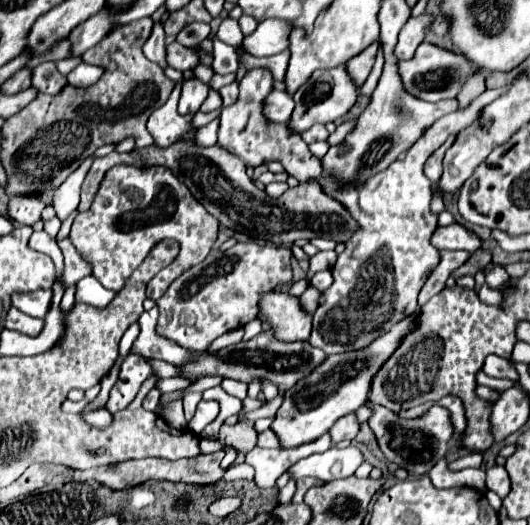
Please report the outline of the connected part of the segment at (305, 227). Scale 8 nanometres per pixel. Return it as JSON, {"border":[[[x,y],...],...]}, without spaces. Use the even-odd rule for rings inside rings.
{"border":[[[179,141],[175,147],[147,147],[147,149],[135,149],[131,153],[109,153],[103,159],[97,159],[81,189],[81,203],[79,211],[87,211],[97,195],[99,183],[103,181],[103,175],[113,165],[133,165],[133,167],[151,167],[151,165],[163,165],[173,171],[173,175],[185,183],[195,195],[195,199],[219,221],[219,225],[233,229],[237,233],[245,233],[251,239],[263,239],[275,245],[291,245],[297,239],[333,239],[337,243],[343,243],[353,235],[357,229],[357,223],[349,217],[345,207],[337,203],[333,197],[325,195],[315,183],[299,183],[295,189],[287,189],[281,197],[273,199],[265,191],[257,189],[255,183],[245,173],[245,163],[241,159],[235,159],[229,151],[223,151],[223,147],[195,147],[191,141]]]}

